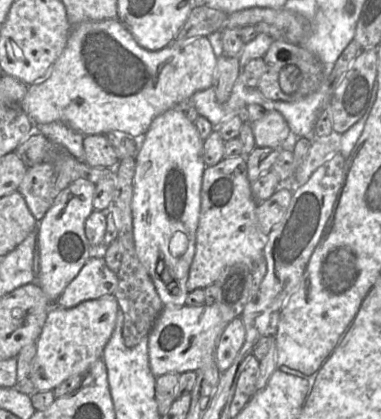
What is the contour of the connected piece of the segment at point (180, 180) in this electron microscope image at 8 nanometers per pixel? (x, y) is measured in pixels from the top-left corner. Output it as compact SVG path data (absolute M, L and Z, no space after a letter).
M173 107L153 119L144 136L142 147L135 156L136 169L131 202L135 251L151 277L164 307L186 305L187 280L195 255L201 186L206 167L202 158L203 142L194 122L181 110Z

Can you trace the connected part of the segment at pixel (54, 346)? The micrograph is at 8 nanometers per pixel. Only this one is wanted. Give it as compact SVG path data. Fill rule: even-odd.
M113 295L83 301L72 308L50 308L36 340L37 351L29 373L35 391L52 391L66 379L84 374L94 362L101 359L113 333L118 310Z

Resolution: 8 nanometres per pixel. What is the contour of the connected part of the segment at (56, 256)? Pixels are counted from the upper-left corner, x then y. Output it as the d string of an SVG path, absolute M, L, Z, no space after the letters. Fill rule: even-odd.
M90 181L71 182L57 195L44 217L37 222L35 283L40 286L51 303L57 301L90 257L104 258L104 251L91 247L85 235L85 221L94 211L94 190L95 184Z

